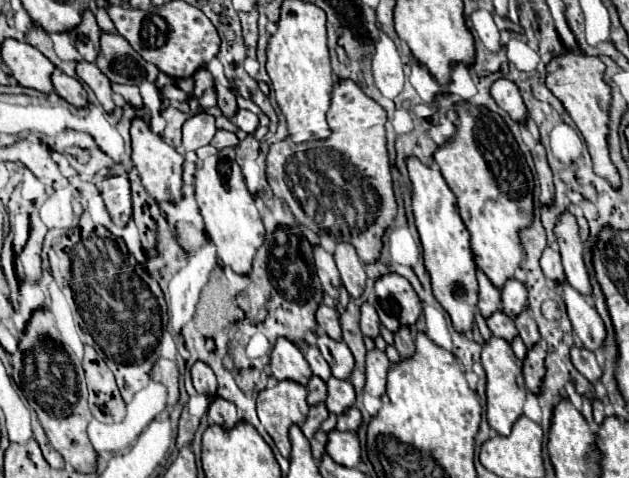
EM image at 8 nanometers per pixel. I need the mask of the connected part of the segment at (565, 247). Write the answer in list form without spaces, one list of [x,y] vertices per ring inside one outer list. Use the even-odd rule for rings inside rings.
[[[571,212],[563,214],[563,218],[559,218],[559,224],[555,226],[555,236],[557,236],[559,252],[563,258],[567,282],[583,296],[591,296],[593,288],[591,288],[589,272],[587,272],[587,266],[583,260],[583,242],[581,242],[579,226],[577,226],[575,218],[571,216]]]

